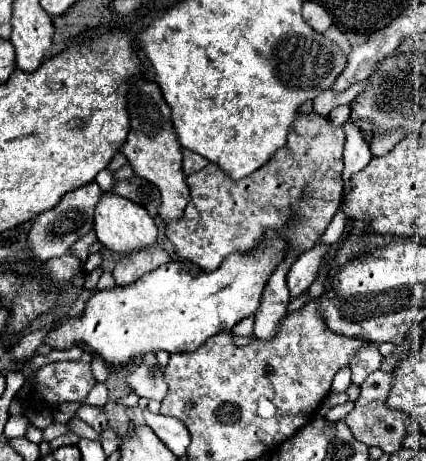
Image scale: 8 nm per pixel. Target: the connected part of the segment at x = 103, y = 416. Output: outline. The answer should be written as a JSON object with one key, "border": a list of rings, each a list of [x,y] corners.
{"border":[[[81,405],[77,409],[77,417],[81,421],[85,421],[87,425],[91,425],[97,433],[103,433],[103,429],[107,427],[107,413],[103,407],[91,407],[91,405]]]}

